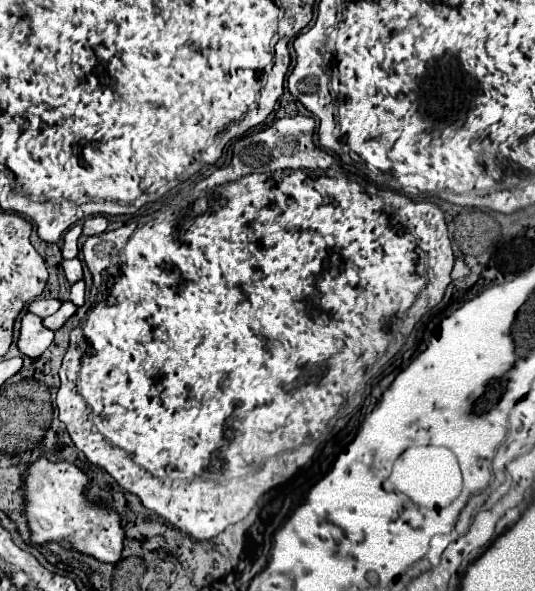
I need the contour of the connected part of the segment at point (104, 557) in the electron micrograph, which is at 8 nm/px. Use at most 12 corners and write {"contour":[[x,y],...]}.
{"contour":[[68,462],[22,472],[30,544],[120,560],[124,528]]}

